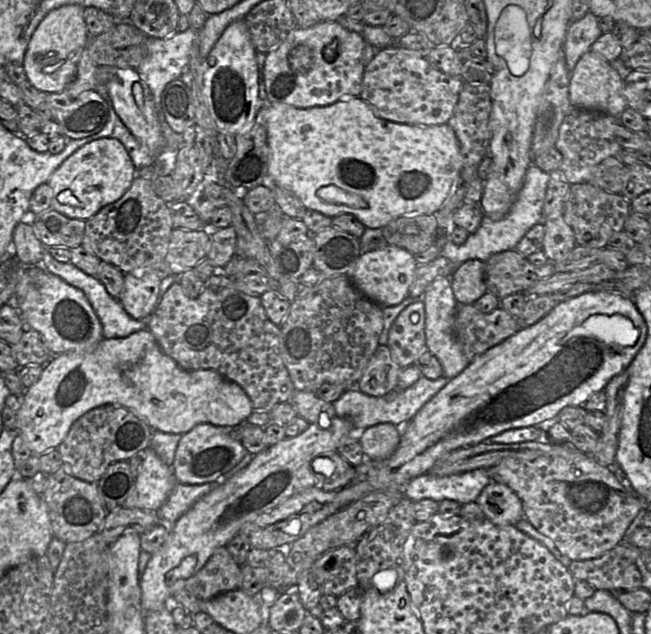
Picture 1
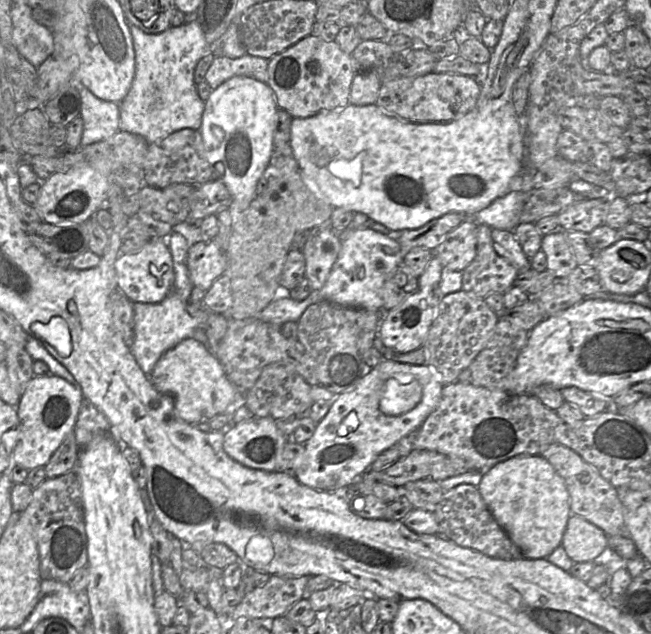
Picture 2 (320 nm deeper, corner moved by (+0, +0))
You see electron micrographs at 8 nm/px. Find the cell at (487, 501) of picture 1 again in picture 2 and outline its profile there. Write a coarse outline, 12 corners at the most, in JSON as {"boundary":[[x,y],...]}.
{"boundary":[[541,455],[500,462],[478,486],[527,559],[561,545],[564,479]]}

